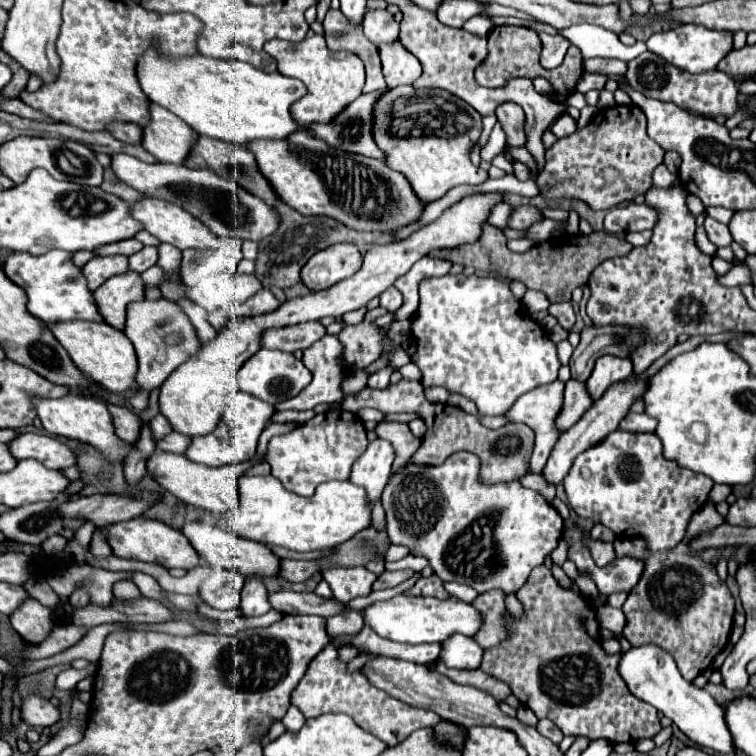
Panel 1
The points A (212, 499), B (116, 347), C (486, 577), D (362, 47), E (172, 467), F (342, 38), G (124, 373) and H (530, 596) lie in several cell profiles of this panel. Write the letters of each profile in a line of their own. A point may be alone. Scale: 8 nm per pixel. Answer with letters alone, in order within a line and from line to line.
A E
B G
C
D F
H

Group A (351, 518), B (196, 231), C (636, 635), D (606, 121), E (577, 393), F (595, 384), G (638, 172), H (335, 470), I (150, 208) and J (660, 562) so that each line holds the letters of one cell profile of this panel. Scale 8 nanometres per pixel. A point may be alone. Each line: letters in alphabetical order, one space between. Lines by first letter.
A
B I
C J
D G
E
F
H

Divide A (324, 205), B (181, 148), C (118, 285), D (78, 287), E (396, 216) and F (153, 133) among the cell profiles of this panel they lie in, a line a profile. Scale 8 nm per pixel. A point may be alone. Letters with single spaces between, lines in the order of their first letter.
A E
B F
C
D

